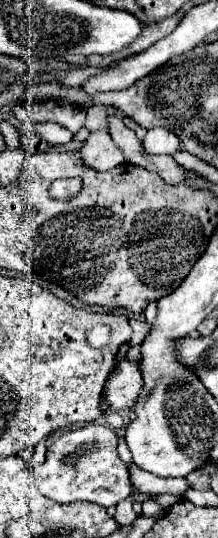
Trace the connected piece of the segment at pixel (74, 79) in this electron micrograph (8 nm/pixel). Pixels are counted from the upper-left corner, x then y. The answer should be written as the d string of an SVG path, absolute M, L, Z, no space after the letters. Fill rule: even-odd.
M97 66L97 68L83 68L83 70L75 70L75 72L71 72L71 76L67 76L61 84L65 84L65 86L77 86L77 84L81 84L81 82L87 82L89 77L100 73L102 70L107 69L109 66Z

